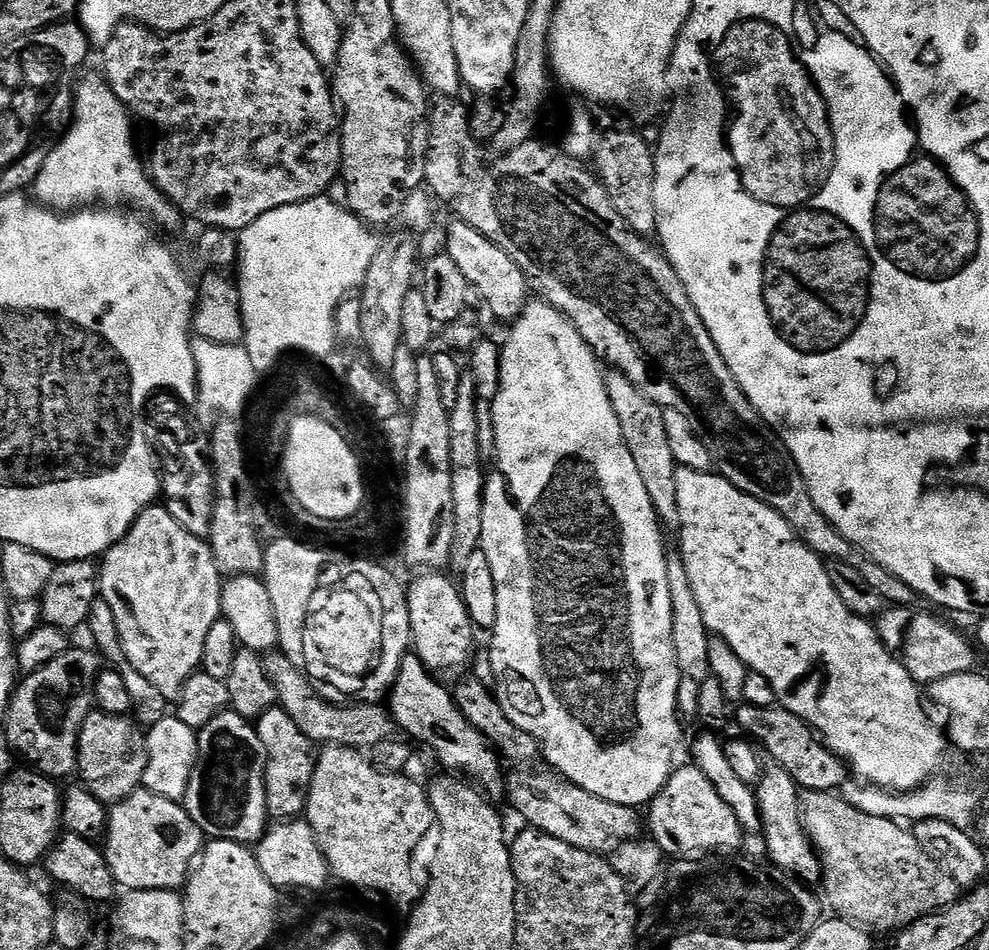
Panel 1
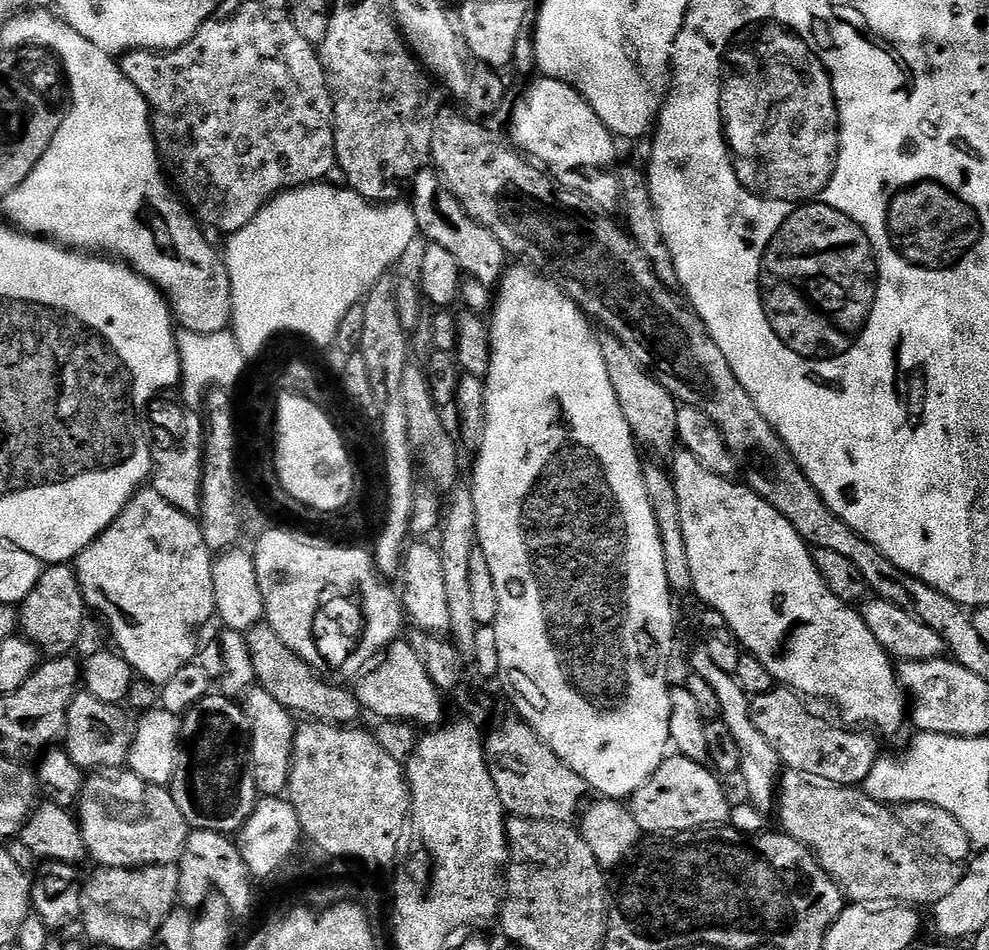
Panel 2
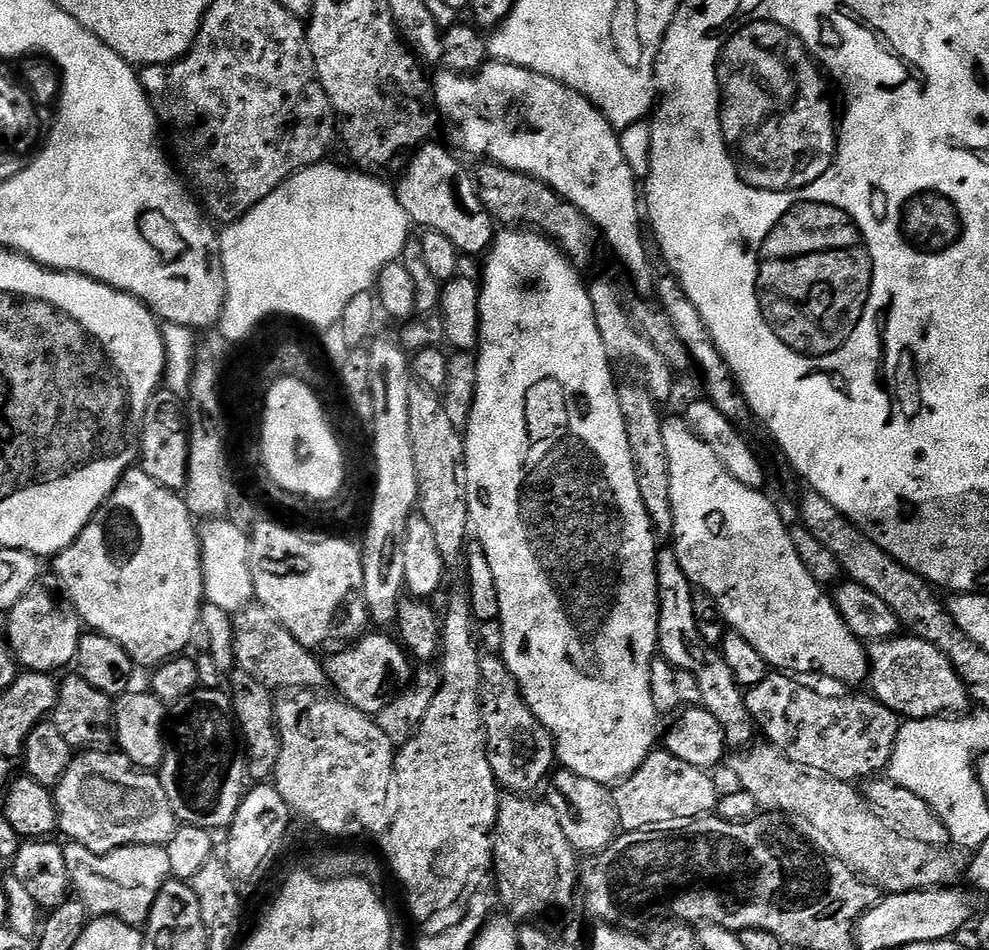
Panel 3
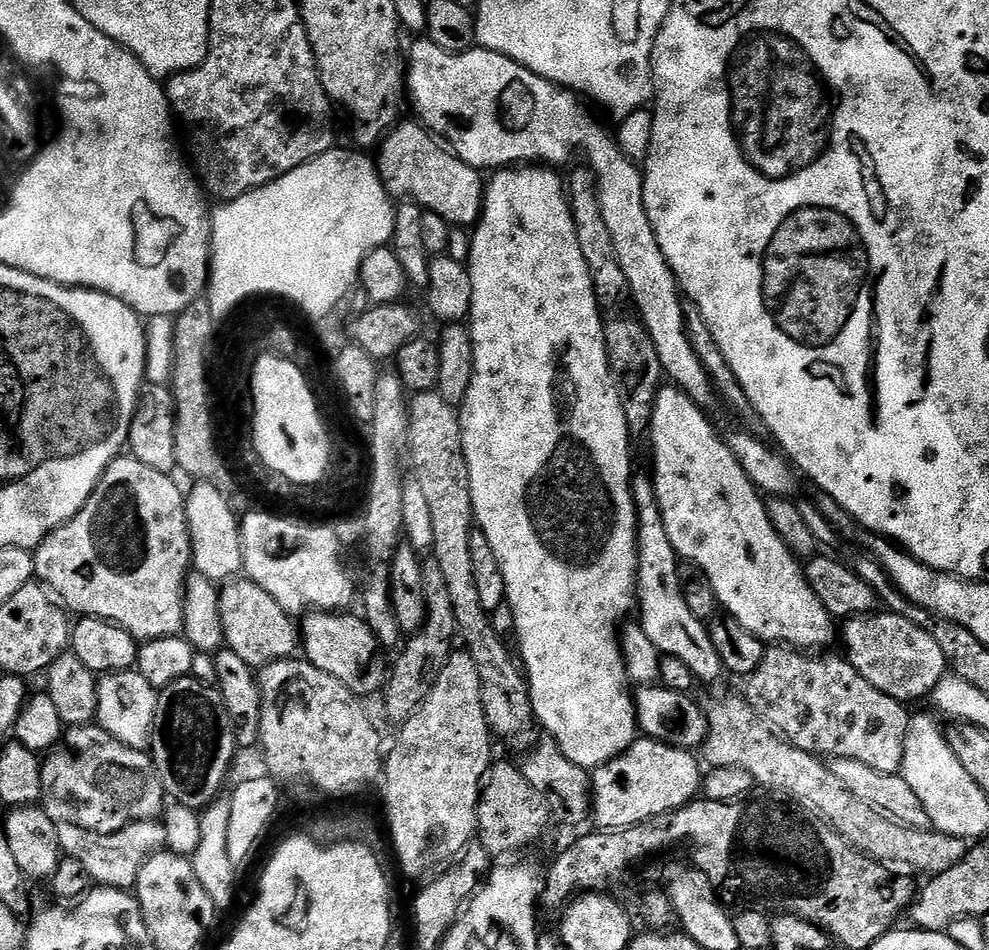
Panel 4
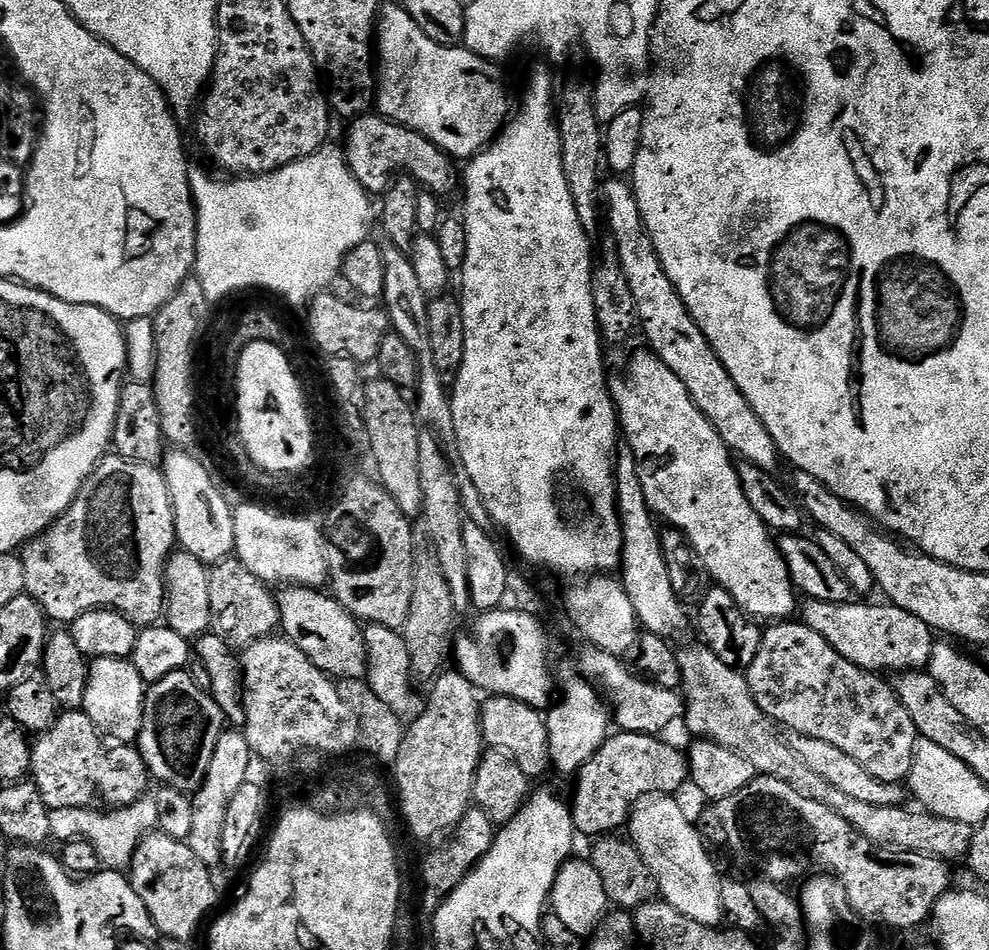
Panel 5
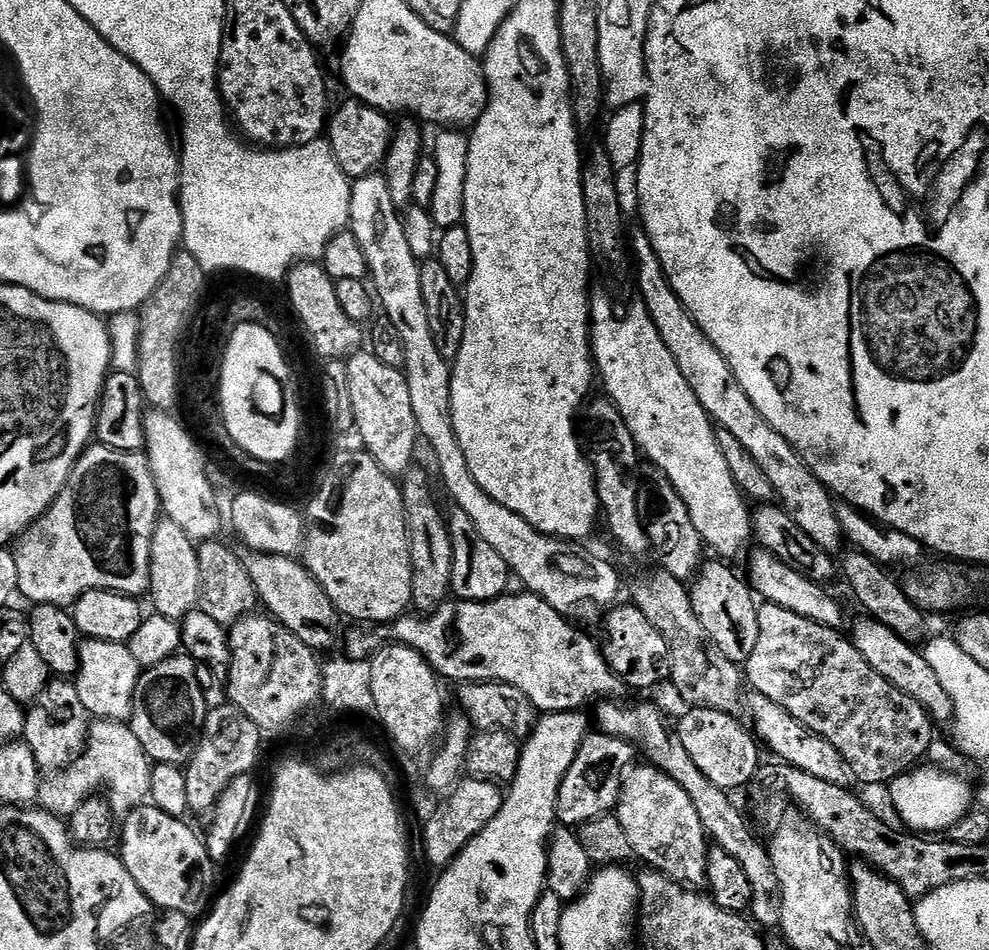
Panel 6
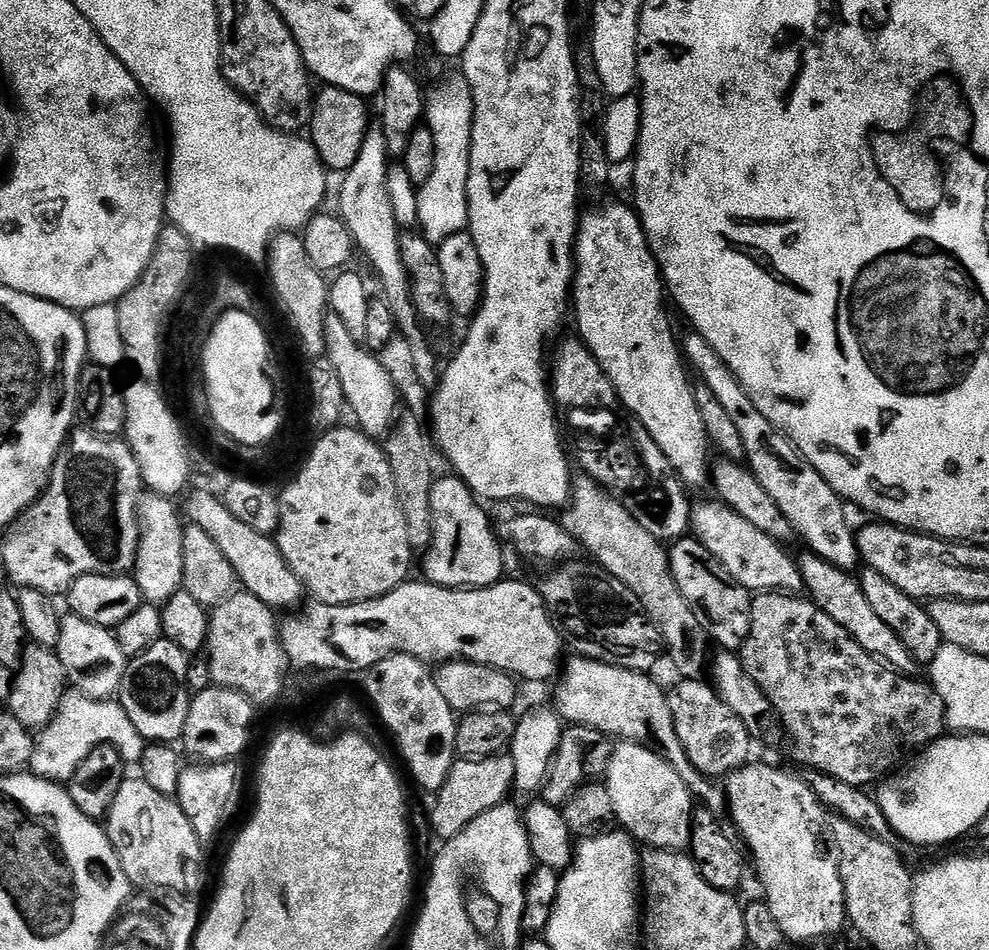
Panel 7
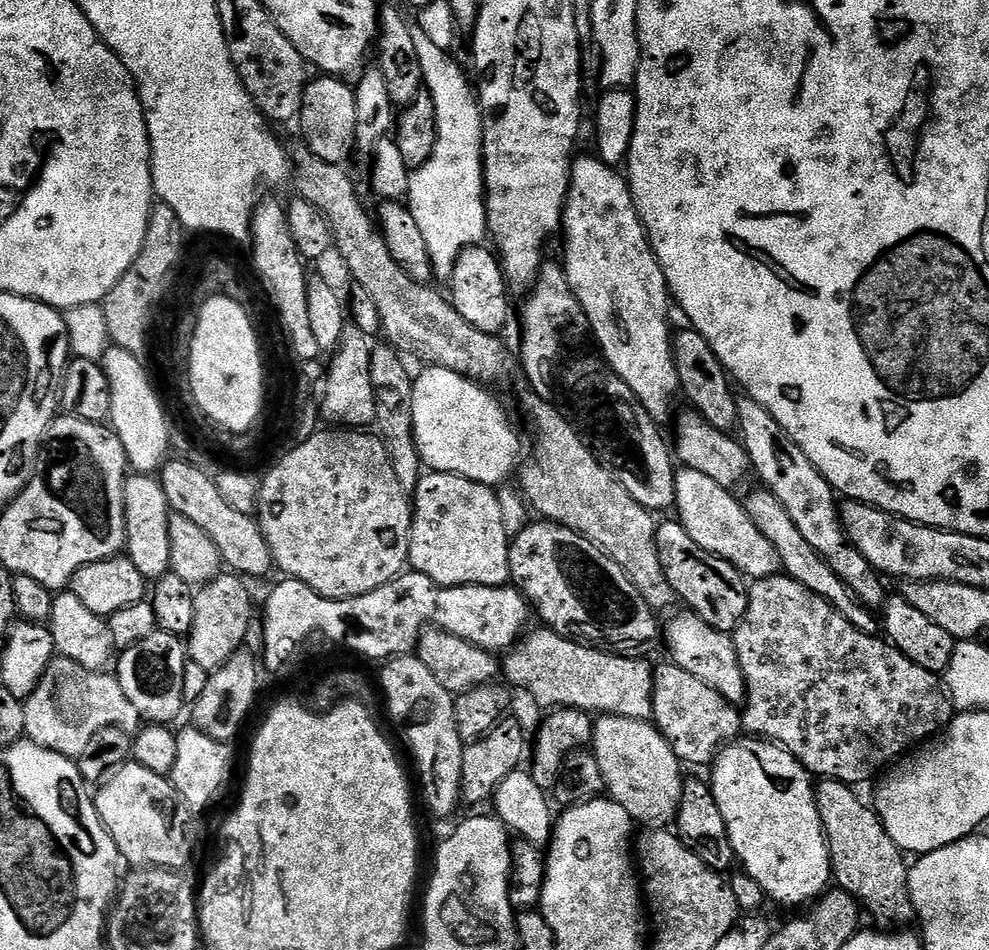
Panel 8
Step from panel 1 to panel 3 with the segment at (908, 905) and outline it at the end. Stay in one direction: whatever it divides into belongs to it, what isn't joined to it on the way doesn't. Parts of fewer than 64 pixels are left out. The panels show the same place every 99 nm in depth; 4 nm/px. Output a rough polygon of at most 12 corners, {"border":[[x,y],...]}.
{"border":[[775,743],[731,757],[768,814],[797,816],[888,894],[951,888],[967,851],[910,838],[855,783]]}

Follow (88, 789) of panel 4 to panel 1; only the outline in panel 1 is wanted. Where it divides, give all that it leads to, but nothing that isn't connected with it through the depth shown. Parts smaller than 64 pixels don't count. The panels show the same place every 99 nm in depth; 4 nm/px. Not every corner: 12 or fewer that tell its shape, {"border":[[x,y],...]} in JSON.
{"border":[[183,803],[111,805],[102,851],[121,889],[180,890],[206,843]]}

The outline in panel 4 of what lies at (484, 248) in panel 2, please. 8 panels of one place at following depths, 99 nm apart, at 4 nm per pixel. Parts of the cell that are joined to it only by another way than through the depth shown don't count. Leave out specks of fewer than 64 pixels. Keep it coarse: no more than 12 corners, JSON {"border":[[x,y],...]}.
{"border":[[397,123],[375,170],[388,195],[475,225],[481,173],[423,124]]}

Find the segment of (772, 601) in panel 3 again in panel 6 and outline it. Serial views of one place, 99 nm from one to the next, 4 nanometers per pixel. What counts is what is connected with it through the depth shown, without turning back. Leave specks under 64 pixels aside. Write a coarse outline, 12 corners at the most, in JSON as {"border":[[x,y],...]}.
{"border":[[593,295],[595,371],[720,558],[754,536],[714,421],[643,303]]}

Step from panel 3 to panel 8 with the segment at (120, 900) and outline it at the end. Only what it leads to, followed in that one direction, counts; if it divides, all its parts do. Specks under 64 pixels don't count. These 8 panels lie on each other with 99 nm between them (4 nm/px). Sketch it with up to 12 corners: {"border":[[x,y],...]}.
{"border":[[61,655],[23,701],[24,736],[78,758],[142,727],[115,675]]}

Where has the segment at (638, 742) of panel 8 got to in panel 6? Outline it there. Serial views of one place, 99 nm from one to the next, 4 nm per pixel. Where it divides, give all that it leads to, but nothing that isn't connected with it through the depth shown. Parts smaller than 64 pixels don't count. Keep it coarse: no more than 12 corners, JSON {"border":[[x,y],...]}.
{"border":[[660,768],[623,773],[614,809],[649,869],[703,885],[710,844]]}

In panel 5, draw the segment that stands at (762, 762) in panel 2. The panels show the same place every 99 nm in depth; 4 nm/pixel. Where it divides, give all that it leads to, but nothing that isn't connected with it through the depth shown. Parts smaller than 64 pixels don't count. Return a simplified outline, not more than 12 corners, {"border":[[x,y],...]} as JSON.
{"border":[[618,452],[618,578],[639,627],[673,638],[690,624],[670,586],[661,529],[636,459]]}

